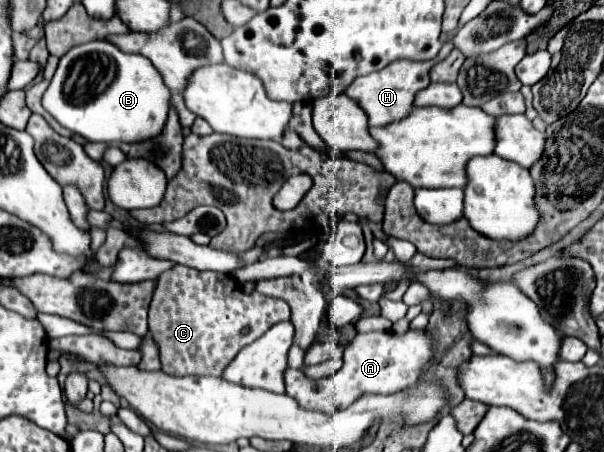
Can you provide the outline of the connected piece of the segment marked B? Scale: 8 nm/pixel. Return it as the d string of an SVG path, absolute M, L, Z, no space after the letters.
M90 41L72 47L60 57L58 69L42 97L42 107L66 129L82 135L86 141L98 141L108 145L140 143L140 139L152 139L162 133L162 127L170 109L170 91L164 85L160 73L142 55L122 53L118 47L106 41Z

